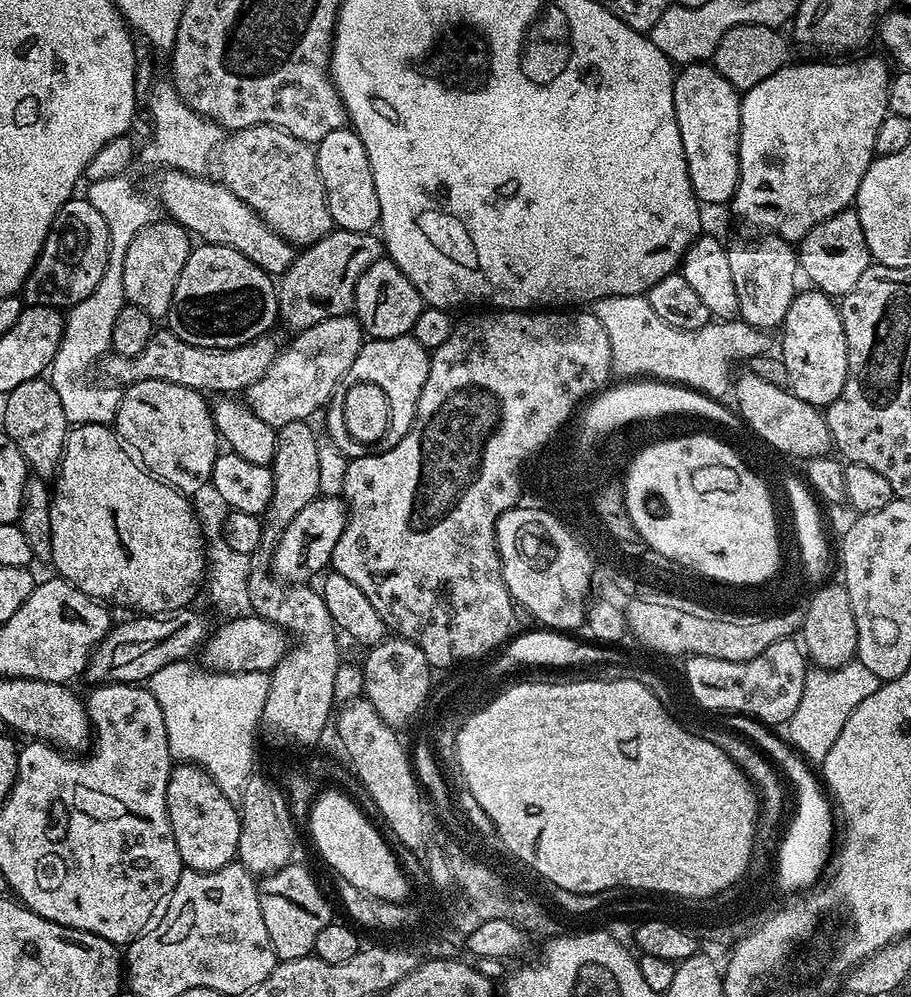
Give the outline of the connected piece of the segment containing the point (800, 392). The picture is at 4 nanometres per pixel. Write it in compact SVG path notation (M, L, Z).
M797 291L796 297L790 302L790 310L786 310L782 325L784 337L780 340L778 352L786 366L790 391L802 398L802 402L824 410L834 402L834 398L838 398L838 394L842 394L842 386L846 386L846 330L842 326L837 301L825 292L807 291Z

